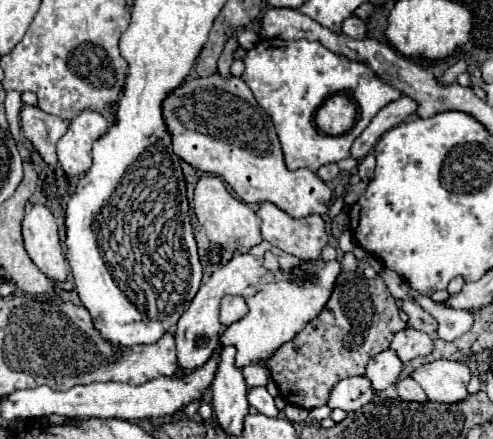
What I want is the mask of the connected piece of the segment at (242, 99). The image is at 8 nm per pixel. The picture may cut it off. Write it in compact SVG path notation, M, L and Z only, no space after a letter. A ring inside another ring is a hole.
M215 72L209 78L187 80L163 102L163 116L173 136L173 152L191 166L221 176L243 202L259 204L267 200L293 218L305 218L311 214L325 216L329 212L329 206L333 202L333 190L309 168L299 168L295 172L287 170L283 162L281 144L269 114L257 104L251 90L241 78L225 78L219 72Z

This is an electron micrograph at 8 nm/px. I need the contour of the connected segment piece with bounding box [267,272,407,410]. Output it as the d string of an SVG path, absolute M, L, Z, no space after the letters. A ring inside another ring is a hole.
M341 272L325 310L289 344L283 344L269 358L267 366L287 404L313 410L327 404L329 392L339 380L361 376L369 358L387 350L393 334L405 328L407 322L399 318L397 300L389 294L379 276L367 280L359 272Z

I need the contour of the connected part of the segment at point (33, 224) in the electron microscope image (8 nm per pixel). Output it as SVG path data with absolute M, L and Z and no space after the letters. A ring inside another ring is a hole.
M29 206L23 218L23 240L29 258L47 278L55 282L63 282L67 278L67 264L63 258L57 224L47 206Z

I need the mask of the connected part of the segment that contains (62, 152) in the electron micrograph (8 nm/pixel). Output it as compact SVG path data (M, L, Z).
M83 110L69 124L69 130L57 142L57 158L67 176L85 174L91 168L91 144L103 136L107 128L107 120L95 110Z

